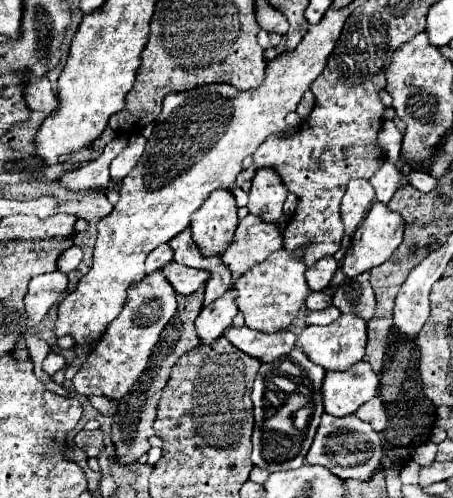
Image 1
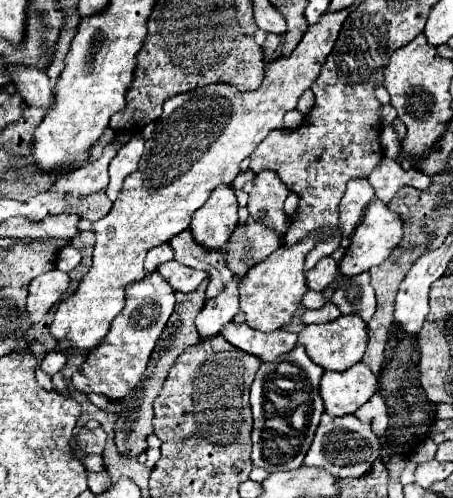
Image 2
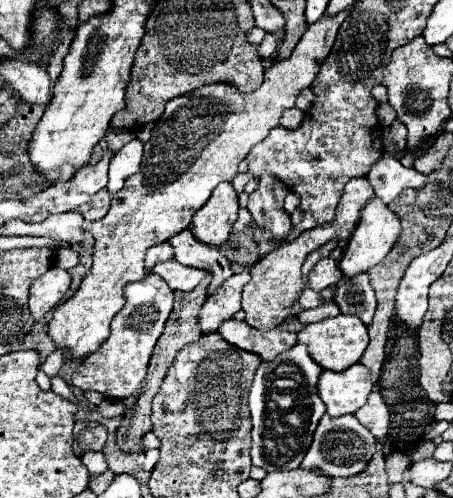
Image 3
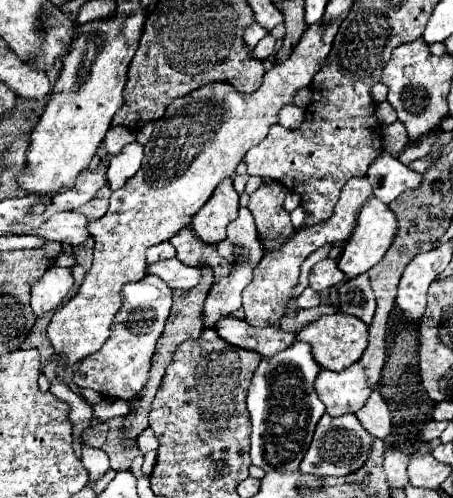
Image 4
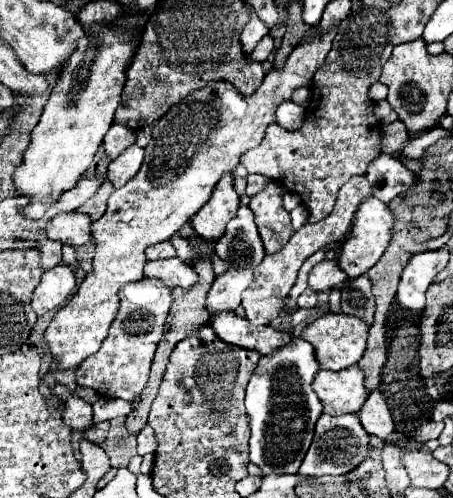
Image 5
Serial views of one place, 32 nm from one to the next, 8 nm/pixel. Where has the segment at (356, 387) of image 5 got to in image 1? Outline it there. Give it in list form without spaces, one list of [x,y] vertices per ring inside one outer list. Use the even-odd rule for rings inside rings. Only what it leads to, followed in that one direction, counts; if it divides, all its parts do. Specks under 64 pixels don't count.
[[[364,360],[344,372],[326,372],[324,408],[332,416],[354,414],[362,404],[378,396],[378,374]]]

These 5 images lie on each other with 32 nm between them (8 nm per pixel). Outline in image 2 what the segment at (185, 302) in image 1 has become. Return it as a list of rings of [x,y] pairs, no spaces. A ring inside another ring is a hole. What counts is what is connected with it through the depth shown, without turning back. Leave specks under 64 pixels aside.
[[[206,282],[200,284],[200,288],[196,292],[190,292],[190,294],[182,294],[182,292],[176,292],[176,312],[172,314],[172,320],[166,324],[152,356],[150,356],[150,362],[148,362],[148,368],[144,372],[144,378],[142,382],[136,386],[136,390],[132,392],[132,396],[126,396],[124,400],[120,400],[122,404],[122,412],[116,416],[116,424],[114,424],[114,442],[118,446],[118,452],[124,456],[124,458],[134,458],[134,456],[140,456],[142,452],[148,450],[148,444],[146,444],[146,438],[154,432],[152,428],[152,420],[154,420],[154,400],[158,398],[160,390],[162,390],[162,384],[164,380],[168,378],[168,372],[172,368],[172,364],[176,362],[176,358],[190,346],[198,344],[200,342],[200,336],[196,332],[196,326],[194,326],[194,318],[196,314],[202,310],[204,306],[204,288],[206,288]]]

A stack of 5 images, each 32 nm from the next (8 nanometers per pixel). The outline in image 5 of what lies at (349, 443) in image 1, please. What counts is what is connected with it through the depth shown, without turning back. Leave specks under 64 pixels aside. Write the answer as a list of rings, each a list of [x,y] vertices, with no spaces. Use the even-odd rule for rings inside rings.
[[[322,414],[318,424],[316,424],[316,432],[314,432],[314,440],[310,444],[310,450],[300,466],[300,474],[302,476],[340,476],[340,474],[348,474],[350,470],[354,470],[368,454],[368,442],[370,436],[368,432],[362,428],[360,420],[356,414],[342,414],[342,416],[328,416]]]

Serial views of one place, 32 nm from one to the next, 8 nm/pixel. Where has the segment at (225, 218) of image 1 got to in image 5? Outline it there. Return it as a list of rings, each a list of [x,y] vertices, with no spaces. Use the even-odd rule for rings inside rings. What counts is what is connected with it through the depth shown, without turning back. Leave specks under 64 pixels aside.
[[[232,174],[222,176],[222,180],[220,180],[220,184],[216,184],[208,204],[204,204],[204,208],[200,208],[200,212],[196,212],[196,216],[192,218],[196,236],[200,236],[208,242],[220,240],[224,236],[226,224],[236,216],[238,206],[240,206],[240,198],[234,190]]]

